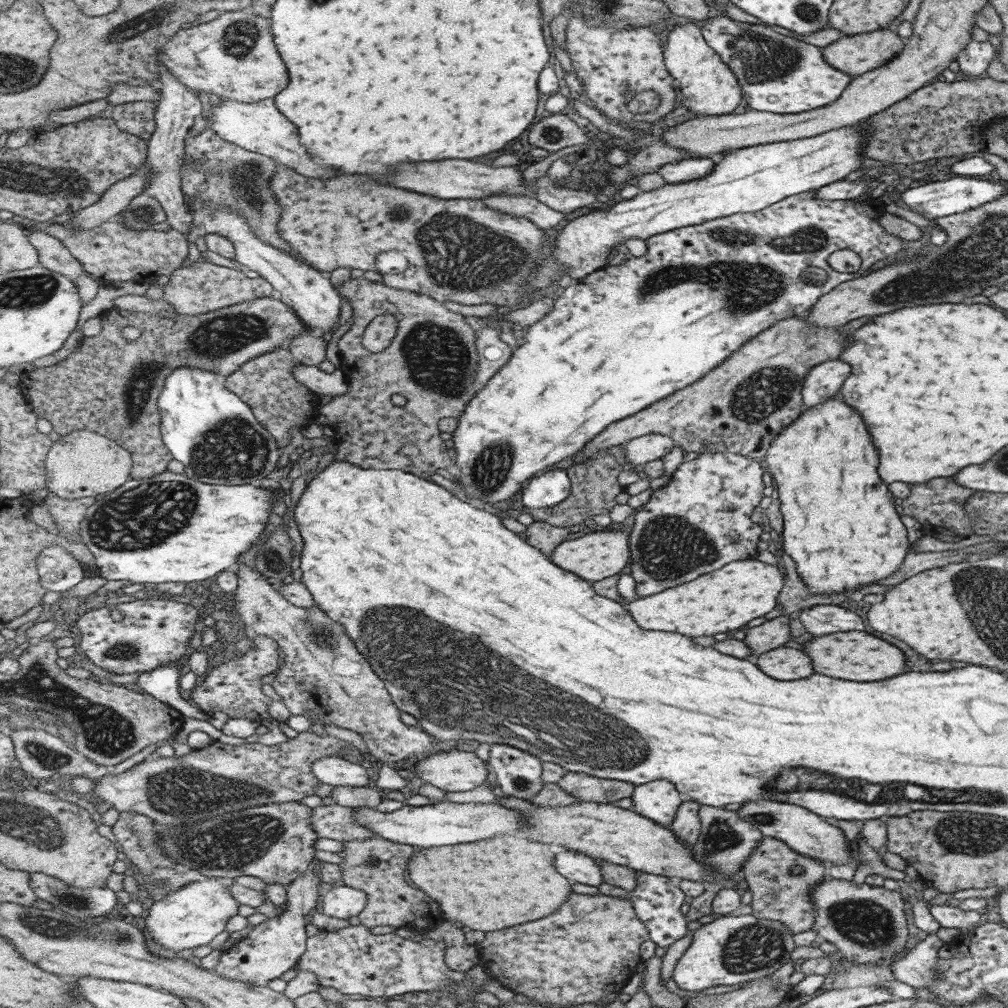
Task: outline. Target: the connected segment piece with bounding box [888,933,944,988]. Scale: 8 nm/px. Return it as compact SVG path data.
M935 933L907 949L901 957L895 957L888 965L895 980L913 988L925 987L936 981L937 950L944 945Z

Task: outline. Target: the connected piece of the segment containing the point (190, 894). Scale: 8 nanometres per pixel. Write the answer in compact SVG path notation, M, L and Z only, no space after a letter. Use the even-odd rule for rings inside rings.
M207 876L203 881L193 881L181 890L155 901L147 910L148 915L140 921L151 940L184 955L189 948L199 948L215 940L229 922L231 916L239 912L240 902L230 892L234 882L222 877Z

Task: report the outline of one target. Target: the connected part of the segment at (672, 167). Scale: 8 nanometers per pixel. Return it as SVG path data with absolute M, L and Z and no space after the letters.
M693 157L667 164L659 170L658 174L661 174L669 184L691 182L691 180L699 180L707 176L713 170L713 166L715 166L713 158Z

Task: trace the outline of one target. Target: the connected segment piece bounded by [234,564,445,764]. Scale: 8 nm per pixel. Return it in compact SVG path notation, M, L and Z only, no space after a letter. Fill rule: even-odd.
M245 564L237 568L239 586L234 595L238 598L238 615L243 620L244 634L251 641L261 635L270 636L277 641L280 651L285 655L284 663L274 669L276 677L272 682L272 688L282 697L282 702L293 716L308 718L311 724L333 724L343 729L353 730L363 737L369 750L369 757L394 764L397 760L403 760L411 754L423 754L424 756L440 753L443 748L443 740L432 736L421 728L407 726L401 720L402 709L395 704L394 697L386 687L386 681L371 668L372 664L365 660L365 656L357 650L353 640L343 624L335 623L319 606L313 608L299 608L283 597L279 591L273 588L271 582L257 569L251 569ZM307 711L315 716L307 717Z

